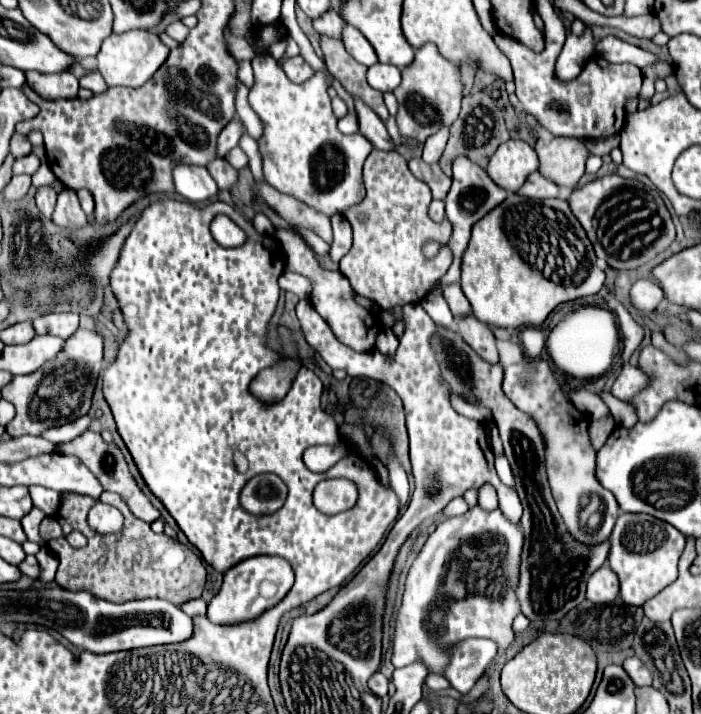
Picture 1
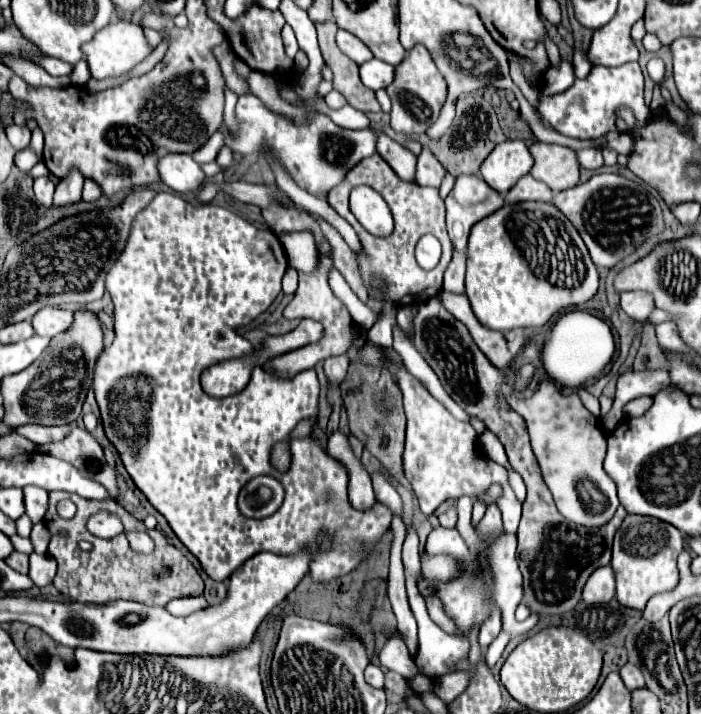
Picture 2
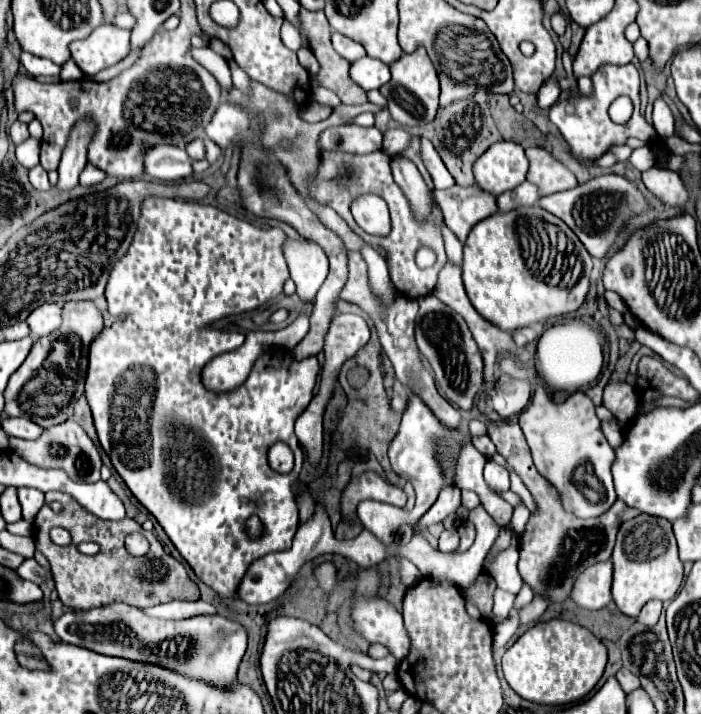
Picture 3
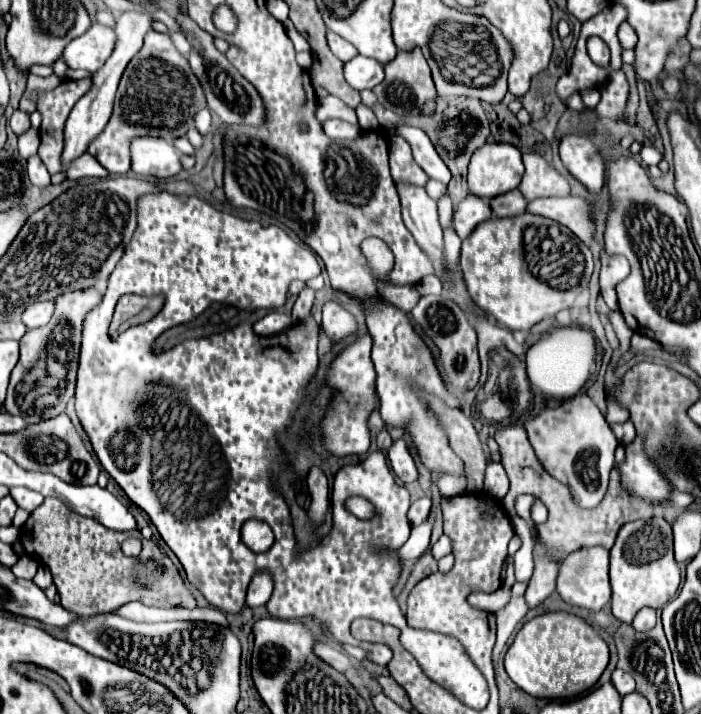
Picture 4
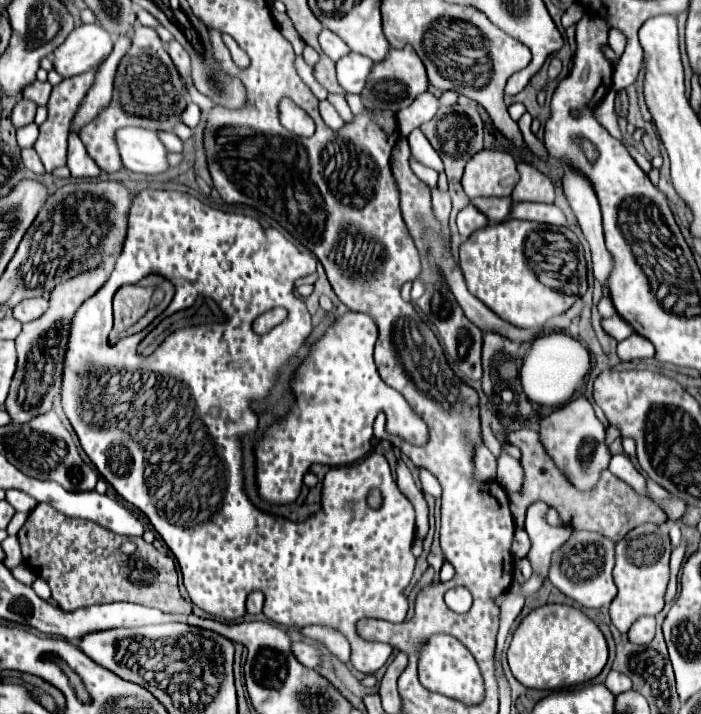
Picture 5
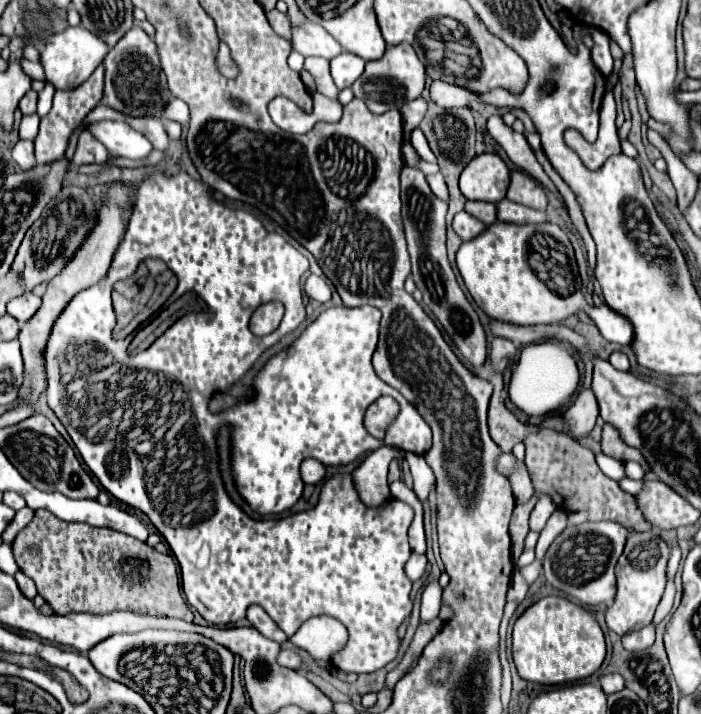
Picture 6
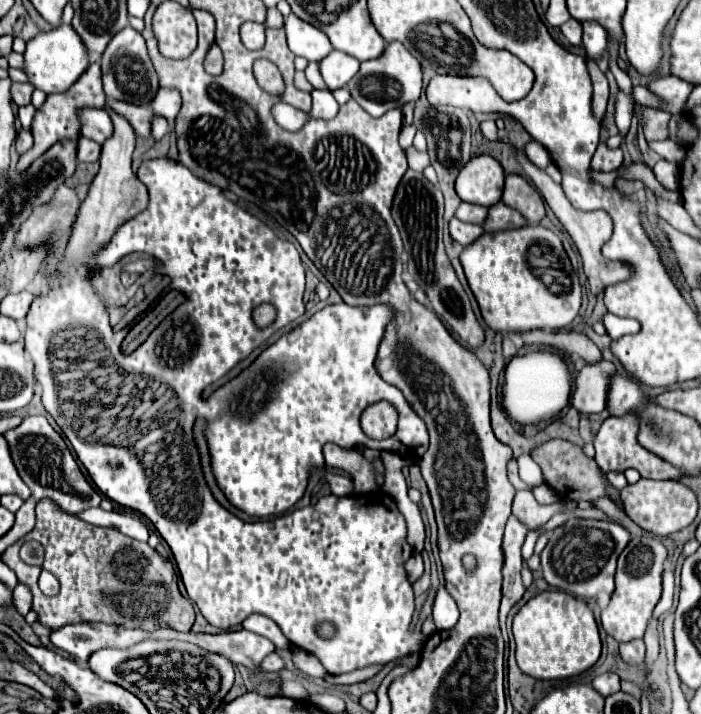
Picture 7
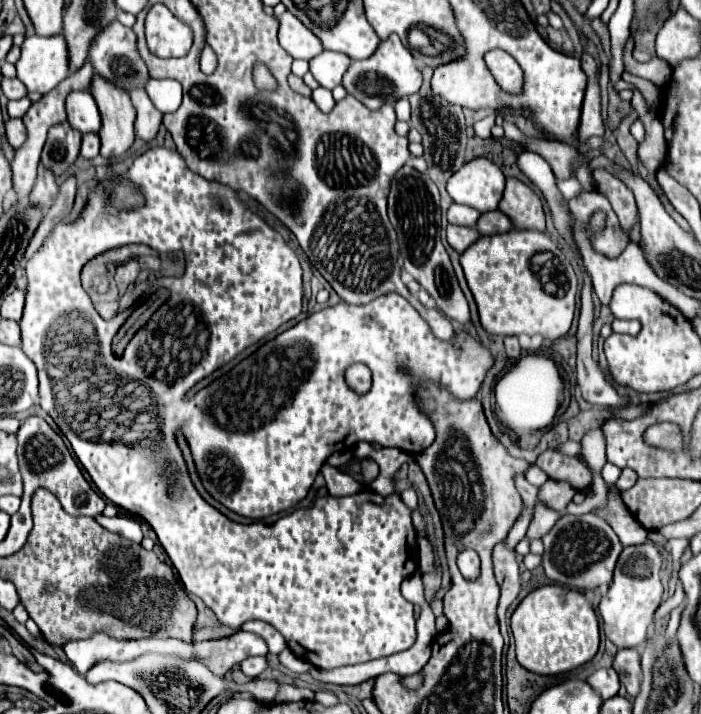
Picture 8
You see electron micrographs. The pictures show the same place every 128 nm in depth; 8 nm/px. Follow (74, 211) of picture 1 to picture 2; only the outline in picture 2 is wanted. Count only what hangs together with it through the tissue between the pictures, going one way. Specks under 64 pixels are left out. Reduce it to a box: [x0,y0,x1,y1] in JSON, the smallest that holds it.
[54,168,84,206]

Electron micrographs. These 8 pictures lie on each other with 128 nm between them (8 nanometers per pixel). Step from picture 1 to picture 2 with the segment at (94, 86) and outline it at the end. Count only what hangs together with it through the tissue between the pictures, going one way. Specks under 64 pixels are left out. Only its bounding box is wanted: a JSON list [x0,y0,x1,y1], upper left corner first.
[70,60,90,86]

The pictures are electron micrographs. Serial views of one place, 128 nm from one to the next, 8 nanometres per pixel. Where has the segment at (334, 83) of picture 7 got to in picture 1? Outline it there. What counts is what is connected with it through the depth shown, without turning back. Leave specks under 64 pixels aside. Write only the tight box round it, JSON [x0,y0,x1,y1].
[366,64,400,92]

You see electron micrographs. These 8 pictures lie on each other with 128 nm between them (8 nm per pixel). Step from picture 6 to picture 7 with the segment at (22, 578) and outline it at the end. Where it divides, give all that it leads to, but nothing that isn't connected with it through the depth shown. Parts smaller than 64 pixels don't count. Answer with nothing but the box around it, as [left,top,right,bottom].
[12,584,32,616]

